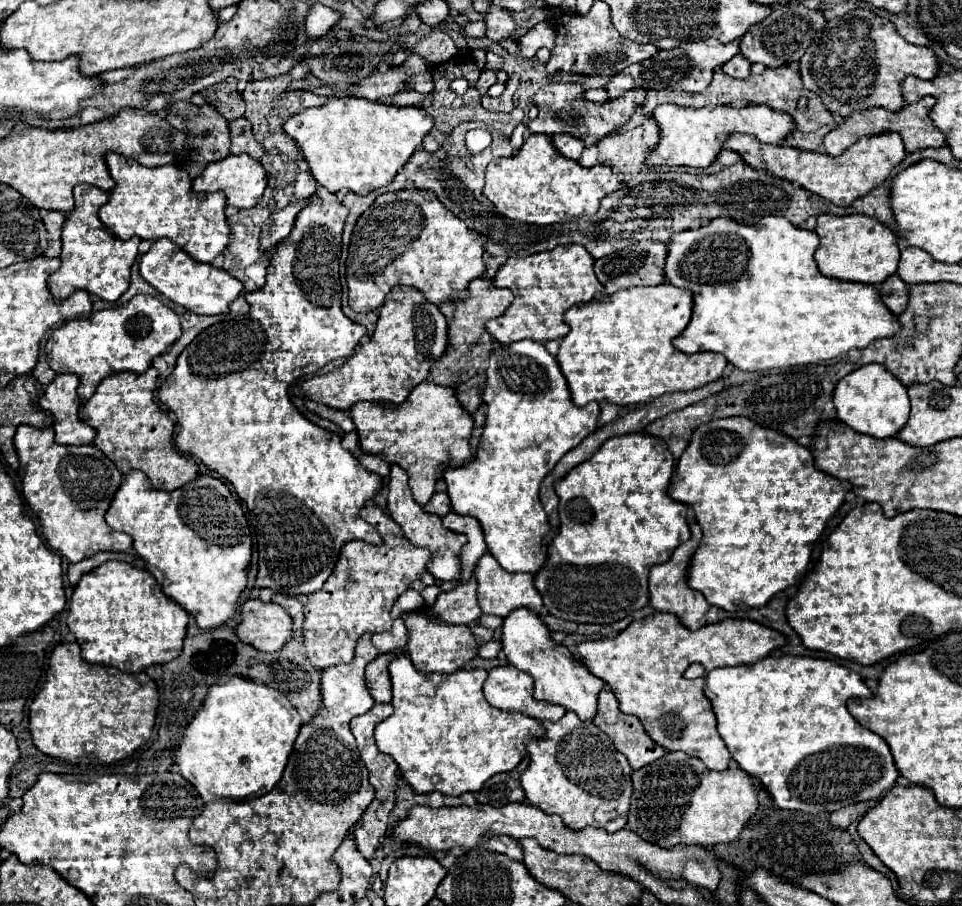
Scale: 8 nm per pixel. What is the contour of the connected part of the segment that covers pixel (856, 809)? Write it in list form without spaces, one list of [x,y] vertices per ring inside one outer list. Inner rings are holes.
[[[853,804],[853,806],[845,806],[845,808],[841,808],[841,810],[837,810],[837,812],[833,812],[831,816],[829,816],[829,820],[831,820],[831,826],[835,826],[835,828],[847,828],[853,820],[857,820],[859,816],[863,816],[867,812],[867,804]]]

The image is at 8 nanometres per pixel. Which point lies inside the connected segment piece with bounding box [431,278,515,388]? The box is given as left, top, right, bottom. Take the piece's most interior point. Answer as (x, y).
(469, 347)

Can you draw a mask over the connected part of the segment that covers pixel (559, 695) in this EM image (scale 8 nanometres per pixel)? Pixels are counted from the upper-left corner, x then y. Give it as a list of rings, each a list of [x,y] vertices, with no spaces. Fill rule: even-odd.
[[[517,608],[511,616],[503,618],[501,626],[501,644],[507,654],[509,664],[527,672],[535,682],[533,696],[549,704],[559,704],[565,710],[575,712],[581,720],[591,720],[597,712],[597,694],[605,688],[605,682],[593,676],[579,660],[573,658],[567,646],[557,644],[551,638],[549,626],[541,620],[539,614],[529,612],[529,608]]]

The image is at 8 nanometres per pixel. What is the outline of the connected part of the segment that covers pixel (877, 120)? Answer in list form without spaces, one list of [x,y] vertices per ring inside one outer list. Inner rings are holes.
[[[925,96],[913,104],[903,106],[899,112],[889,112],[883,108],[871,108],[867,112],[855,112],[849,118],[845,118],[845,124],[837,126],[835,130],[831,130],[823,138],[825,152],[831,156],[839,156],[845,148],[849,148],[861,136],[873,136],[873,134],[881,134],[881,132],[899,132],[903,142],[905,142],[907,152],[915,152],[921,148],[939,148],[945,144],[945,136],[935,128],[935,124],[931,124],[931,118],[929,118],[929,112],[935,106],[935,102],[937,100],[933,96]]]

